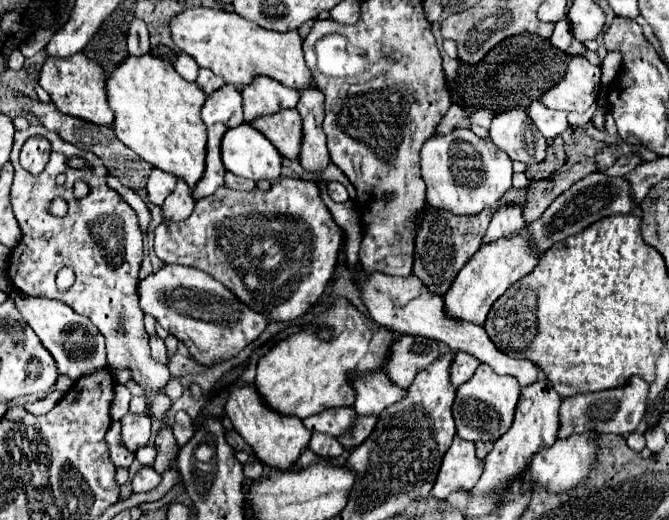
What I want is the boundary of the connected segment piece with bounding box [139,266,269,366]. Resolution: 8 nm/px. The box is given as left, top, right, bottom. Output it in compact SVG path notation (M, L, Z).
M163 266L159 272L147 276L145 280L139 282L139 298L141 298L141 310L153 314L155 320L169 334L179 338L187 346L191 360L201 366L213 366L223 360L235 358L245 346L255 342L269 324L267 316L247 308L247 304L243 304L241 300L237 302L237 296L233 292L229 292L221 282L217 282L209 274L205 274L197 268L191 268L191 266L189 268L187 266Z

